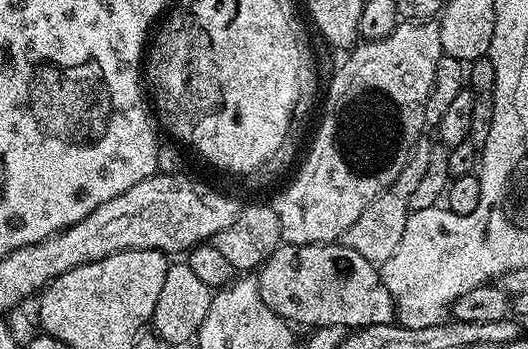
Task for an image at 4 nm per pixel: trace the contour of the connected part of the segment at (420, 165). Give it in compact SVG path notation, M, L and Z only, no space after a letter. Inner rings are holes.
M420 142L416 144L407 164L401 170L401 174L397 174L395 181L367 207L365 214L361 214L361 218L357 218L357 222L353 222L353 226L349 226L349 230L345 230L345 234L341 238L343 246L351 247L358 254L363 254L365 258L374 262L382 262L394 254L405 234L407 217L412 213L409 197L413 195L413 189L420 184L425 169L429 167L431 150L432 145L430 143Z

